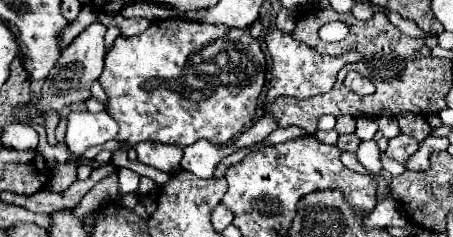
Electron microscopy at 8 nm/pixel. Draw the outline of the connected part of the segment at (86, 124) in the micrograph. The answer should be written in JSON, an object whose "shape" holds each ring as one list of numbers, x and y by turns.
{"shape":[[102,110,98,114,92,114,92,112,70,112,66,144,78,156,90,146,98,146,98,144,104,144,104,142,112,140,116,136,116,128,118,128,118,124,112,120,112,116,108,116,106,110]]}

